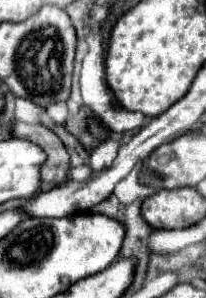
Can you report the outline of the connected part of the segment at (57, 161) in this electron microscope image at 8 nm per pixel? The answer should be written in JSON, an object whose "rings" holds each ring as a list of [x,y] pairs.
{"rings":[[[37,124],[37,144],[49,156],[41,168],[41,180],[51,182],[51,184],[67,182],[69,168],[71,168],[71,156],[65,144],[55,136],[55,132],[51,132],[43,124]]]}

